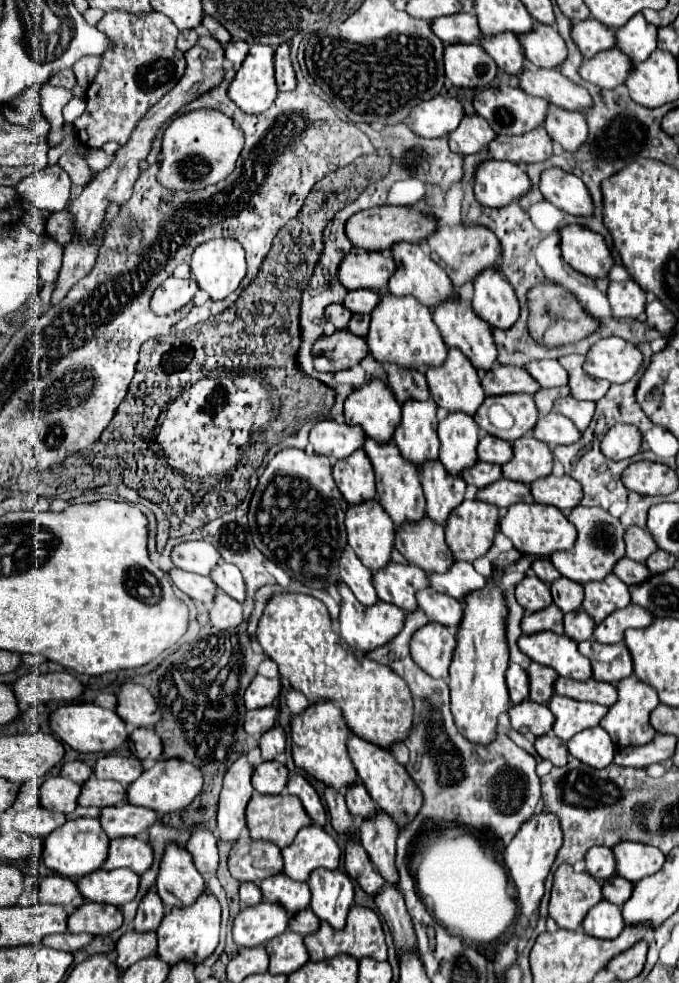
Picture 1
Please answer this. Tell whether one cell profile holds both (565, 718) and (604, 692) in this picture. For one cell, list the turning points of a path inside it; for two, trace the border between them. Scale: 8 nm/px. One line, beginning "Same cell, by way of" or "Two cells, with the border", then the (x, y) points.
Two cells, with the border (555, 694), (563, 695), (572, 699), (577, 699), (578, 701), (599, 703), (600, 705), (605, 705), (608, 708)

